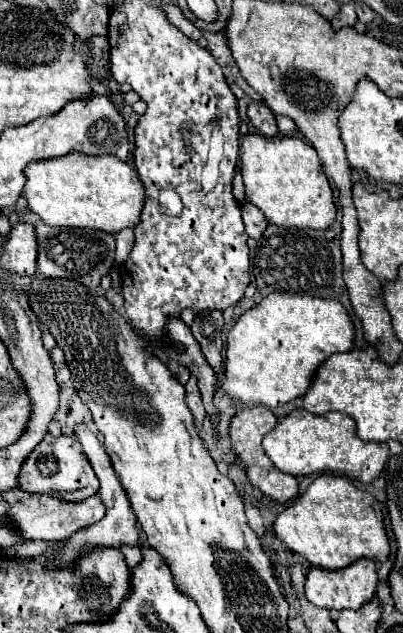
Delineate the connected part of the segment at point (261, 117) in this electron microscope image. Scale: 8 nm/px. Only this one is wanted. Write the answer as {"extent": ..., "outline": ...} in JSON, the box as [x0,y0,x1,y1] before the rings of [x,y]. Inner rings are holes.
{"extent":[248,102,278,138],"outline":[[[250,102],[248,118],[250,118],[250,124],[256,128],[256,132],[260,132],[262,136],[274,138],[278,134],[276,118],[264,102]]]}

